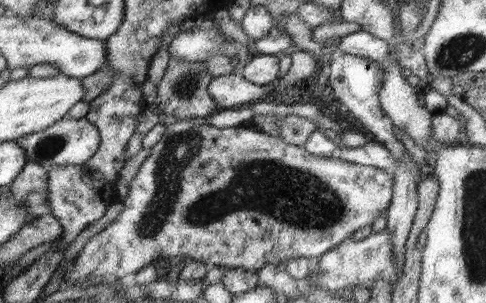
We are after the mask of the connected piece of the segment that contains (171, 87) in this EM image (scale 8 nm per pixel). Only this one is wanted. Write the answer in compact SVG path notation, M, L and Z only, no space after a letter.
M170 57L168 67L157 88L157 106L162 113L173 114L179 119L204 121L216 113L219 108L208 92L213 76L206 70L205 61L189 61Z

